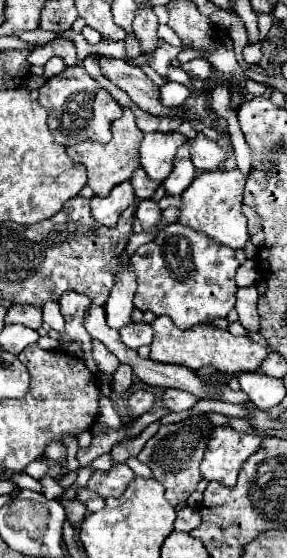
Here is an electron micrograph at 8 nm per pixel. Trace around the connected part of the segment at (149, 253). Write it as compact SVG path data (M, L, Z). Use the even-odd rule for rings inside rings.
M173 223L159 231L157 239L141 245L131 257L131 269L137 273L135 307L167 315L179 329L191 329L213 319L227 317L235 307L235 271L239 261L227 245L219 245L207 235L187 225Z

